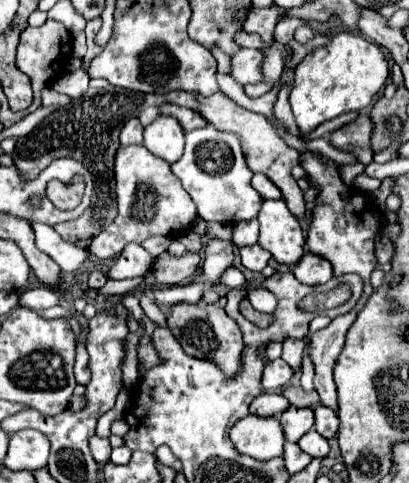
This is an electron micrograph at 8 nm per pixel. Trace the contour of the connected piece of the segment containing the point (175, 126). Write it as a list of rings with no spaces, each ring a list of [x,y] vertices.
[[[159,116],[145,128],[145,148],[149,148],[151,154],[163,158],[169,164],[183,156],[183,144],[185,132],[181,124],[171,116]]]

